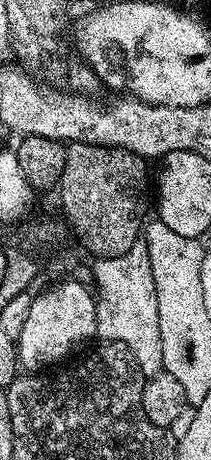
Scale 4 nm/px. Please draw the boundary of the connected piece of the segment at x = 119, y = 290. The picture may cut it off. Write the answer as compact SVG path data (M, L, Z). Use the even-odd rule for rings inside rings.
M138 241L133 245L124 259L101 263L98 269L92 269L91 277L97 282L97 335L103 337L105 343L119 343L127 348L142 376L158 374L163 368L163 345L159 337L159 301L155 297L155 277L151 273L151 257L147 253L145 242Z

